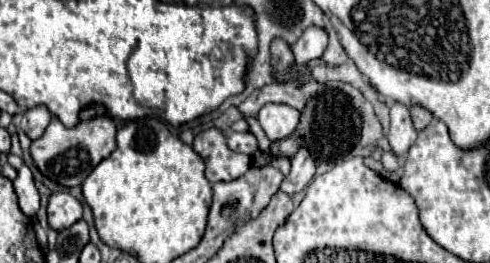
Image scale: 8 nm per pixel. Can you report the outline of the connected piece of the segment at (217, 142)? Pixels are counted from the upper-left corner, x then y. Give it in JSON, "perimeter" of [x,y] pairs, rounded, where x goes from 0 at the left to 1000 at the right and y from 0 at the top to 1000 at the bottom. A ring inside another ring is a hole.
{"perimeter":[[[422,490],[398,521],[394,567],[418,612],[418,673],[431,696],[488,681],[512,635],[512,597],[471,574],[459,536],[447,490]]]}

